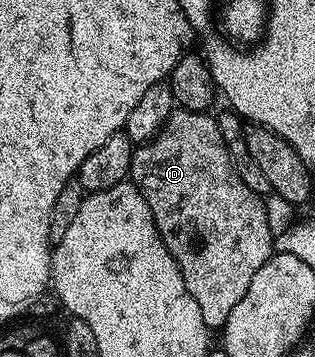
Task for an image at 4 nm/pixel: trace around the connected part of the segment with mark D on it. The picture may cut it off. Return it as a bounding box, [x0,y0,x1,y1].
[130,107,273,329]

